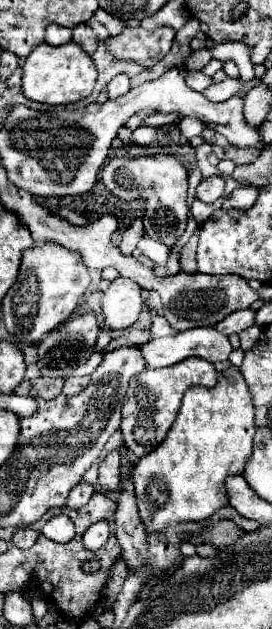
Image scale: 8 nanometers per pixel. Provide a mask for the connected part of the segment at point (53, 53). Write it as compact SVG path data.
M74 41L58 47L40 43L26 57L26 63L22 67L22 93L30 101L38 101L46 105L76 103L78 99L84 99L92 93L94 83L96 83L96 65L90 59L90 55Z

